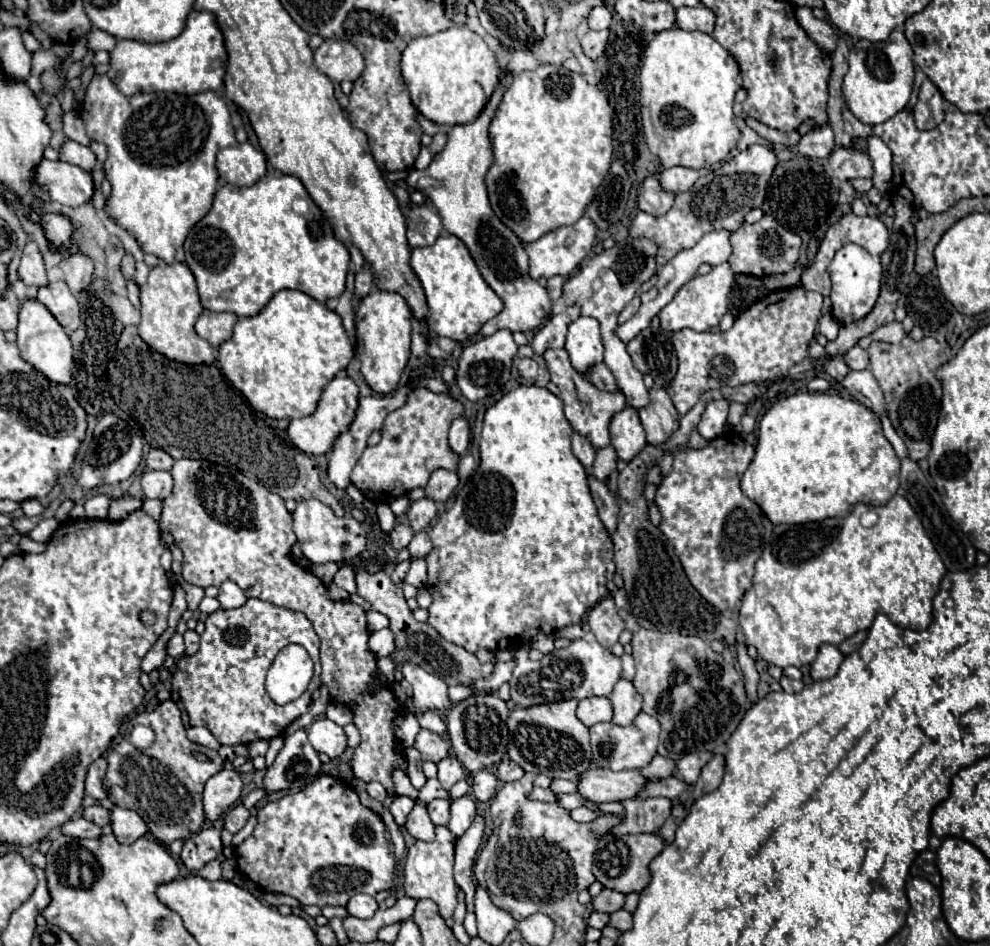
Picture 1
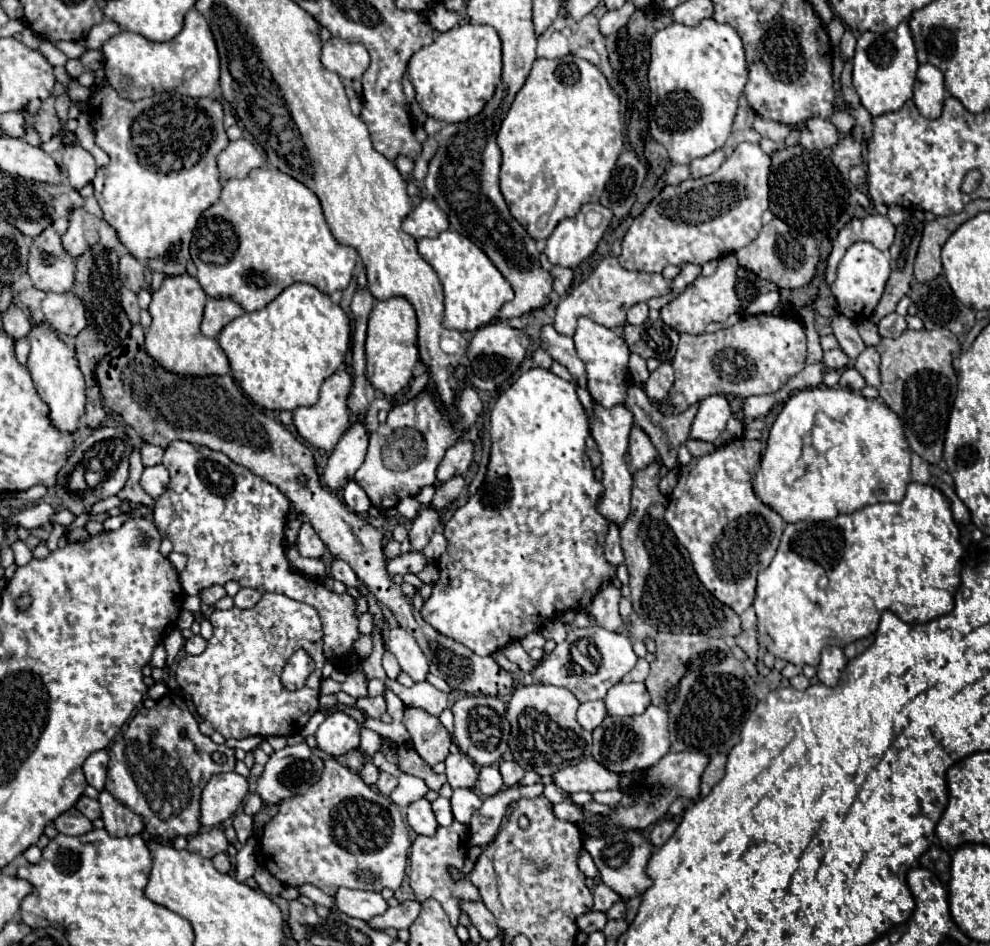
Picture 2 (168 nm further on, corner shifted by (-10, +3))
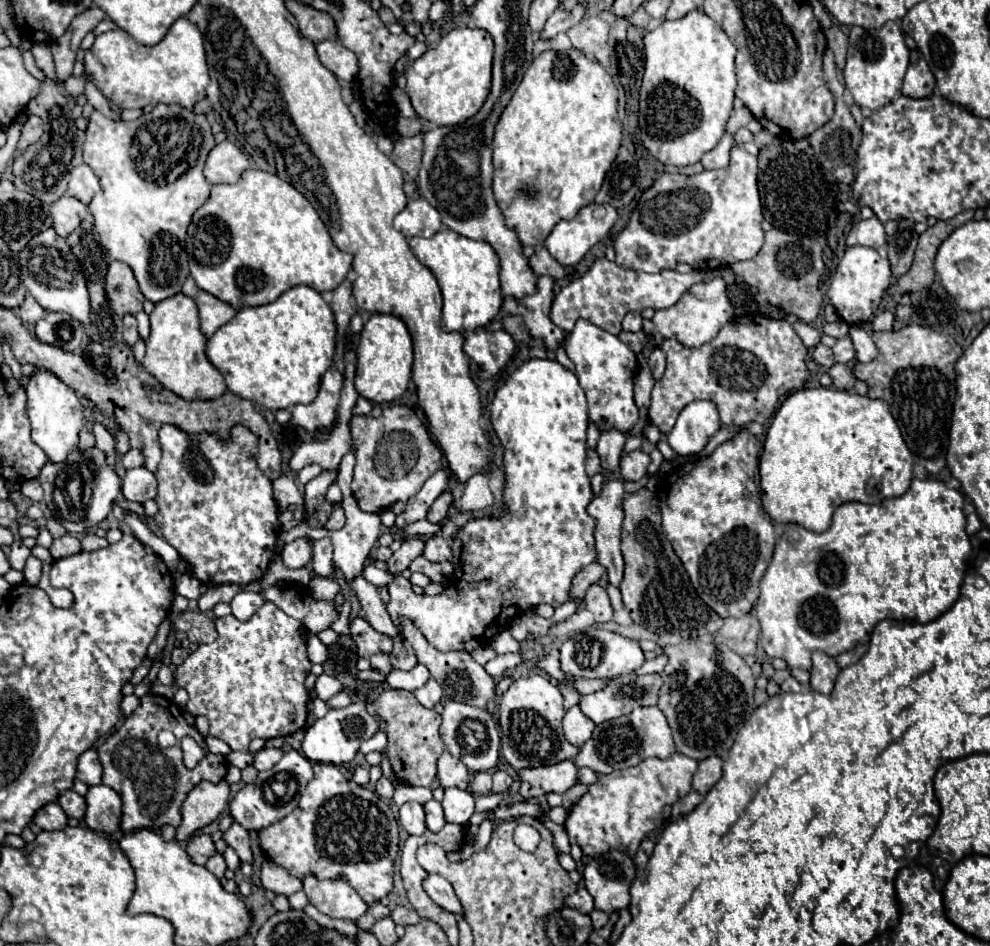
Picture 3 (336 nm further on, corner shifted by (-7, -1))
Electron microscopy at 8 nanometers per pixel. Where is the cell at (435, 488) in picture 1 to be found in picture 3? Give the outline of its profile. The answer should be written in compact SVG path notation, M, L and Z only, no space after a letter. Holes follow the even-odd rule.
M444 491L444 493L432 503L432 507L430 507L426 519L428 519L430 523L442 523L444 517L448 515L450 503L452 503L452 493L450 493L450 491Z

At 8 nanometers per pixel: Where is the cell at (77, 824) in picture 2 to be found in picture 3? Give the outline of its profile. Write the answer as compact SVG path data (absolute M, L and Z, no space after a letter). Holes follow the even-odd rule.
M46 803L42 809L36 811L34 815L34 823L44 829L44 831L56 831L56 829L64 829L66 827L66 813L62 811L60 805L56 803Z

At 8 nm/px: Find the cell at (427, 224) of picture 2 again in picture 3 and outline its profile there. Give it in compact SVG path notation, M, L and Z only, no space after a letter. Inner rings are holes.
M412 199L394 217L394 229L398 229L404 237L432 237L442 229L440 213L426 199Z

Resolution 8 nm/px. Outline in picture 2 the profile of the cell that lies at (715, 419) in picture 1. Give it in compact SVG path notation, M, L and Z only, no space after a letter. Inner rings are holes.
M711 395L701 401L689 437L701 441L715 441L725 431L729 419L731 419L729 401L721 395Z

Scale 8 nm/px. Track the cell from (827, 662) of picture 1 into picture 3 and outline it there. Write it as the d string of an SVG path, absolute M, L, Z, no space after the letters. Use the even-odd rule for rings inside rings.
M816 651L816 653L812 653L810 673L812 673L812 679L810 679L812 689L818 691L818 693L828 695L834 689L834 681L840 673L840 667L836 665L836 661L832 657L828 657L822 651Z

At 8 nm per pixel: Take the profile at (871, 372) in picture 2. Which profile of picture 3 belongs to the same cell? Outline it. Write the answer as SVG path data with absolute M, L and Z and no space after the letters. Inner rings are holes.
M852 325L850 331L848 331L848 337L854 345L854 351L856 351L856 359L862 361L862 363L868 363L876 357L876 345L872 341L872 335L866 333L862 329L862 325Z

